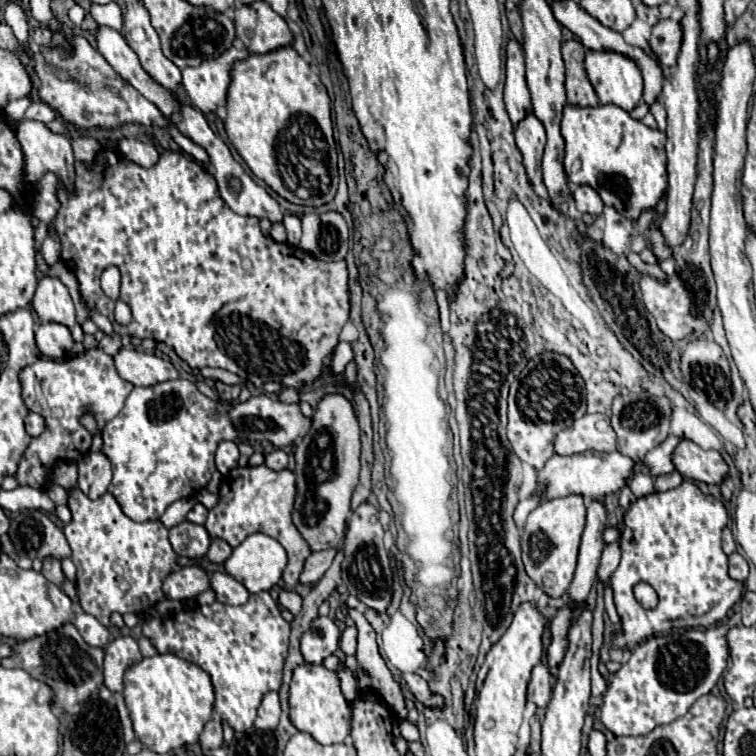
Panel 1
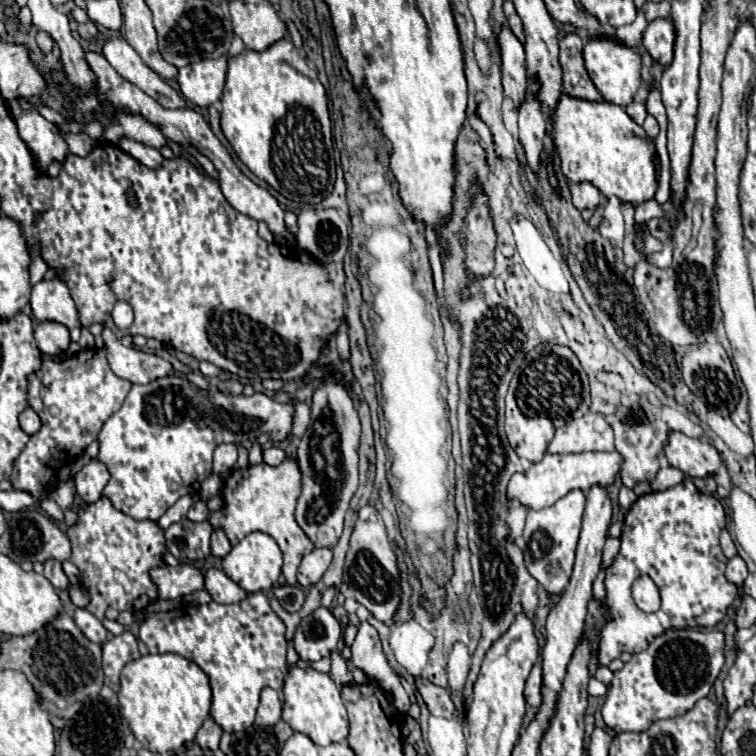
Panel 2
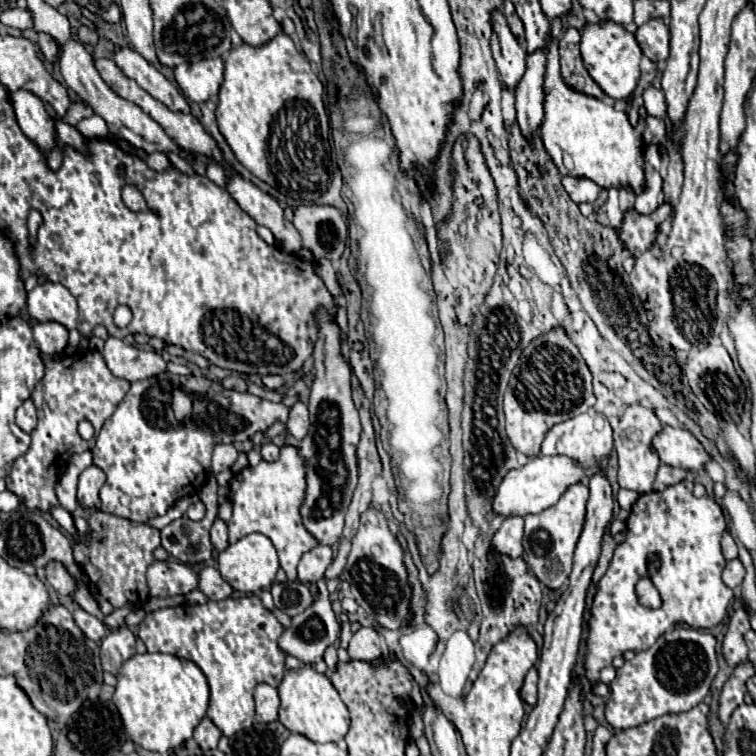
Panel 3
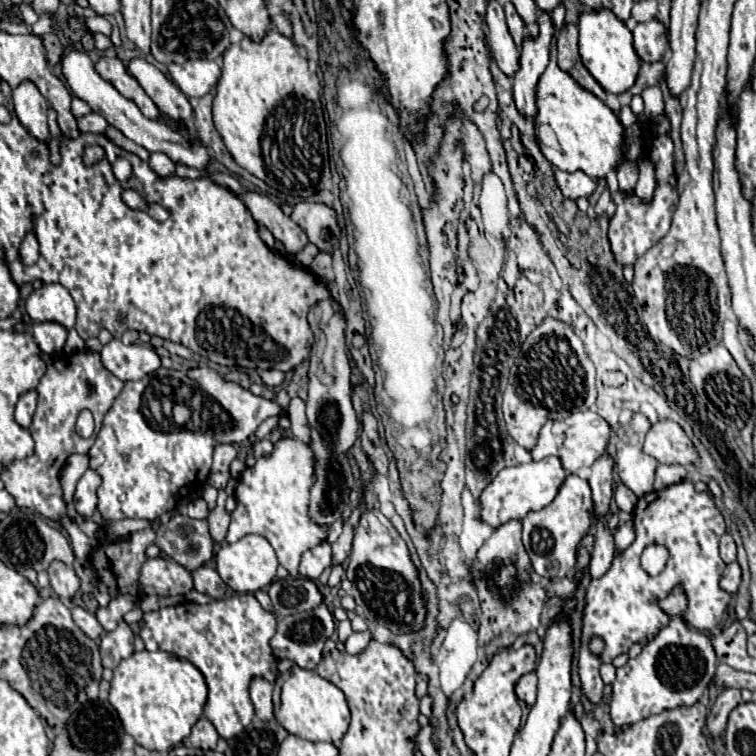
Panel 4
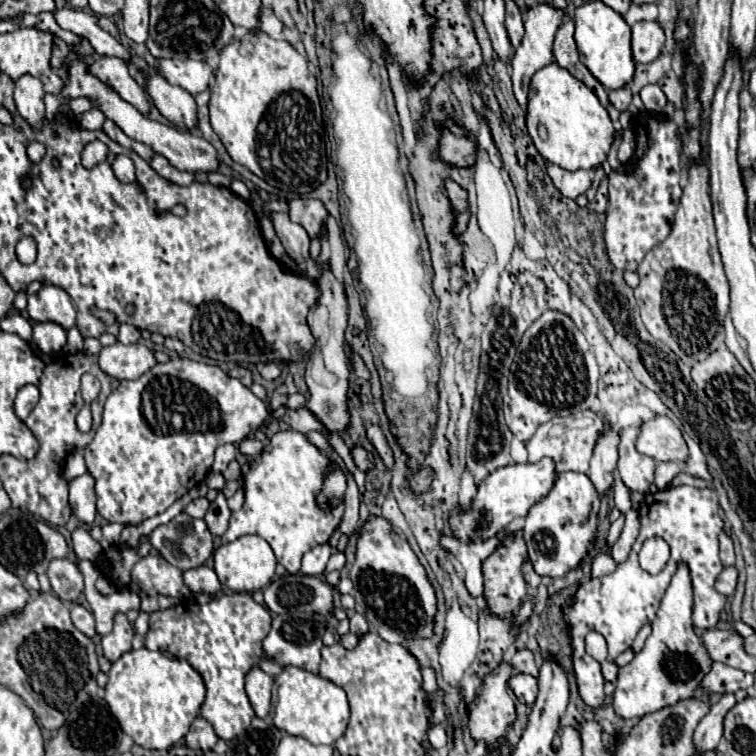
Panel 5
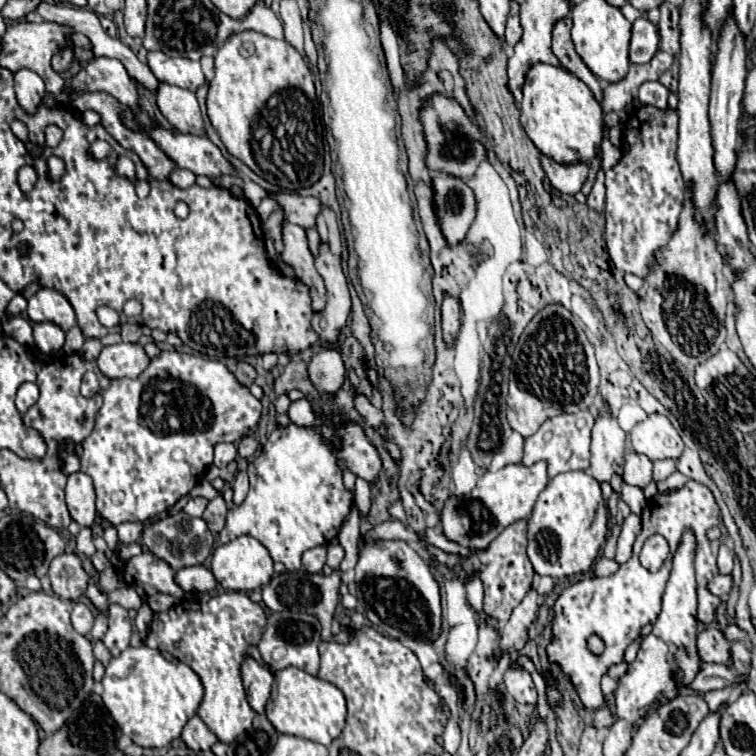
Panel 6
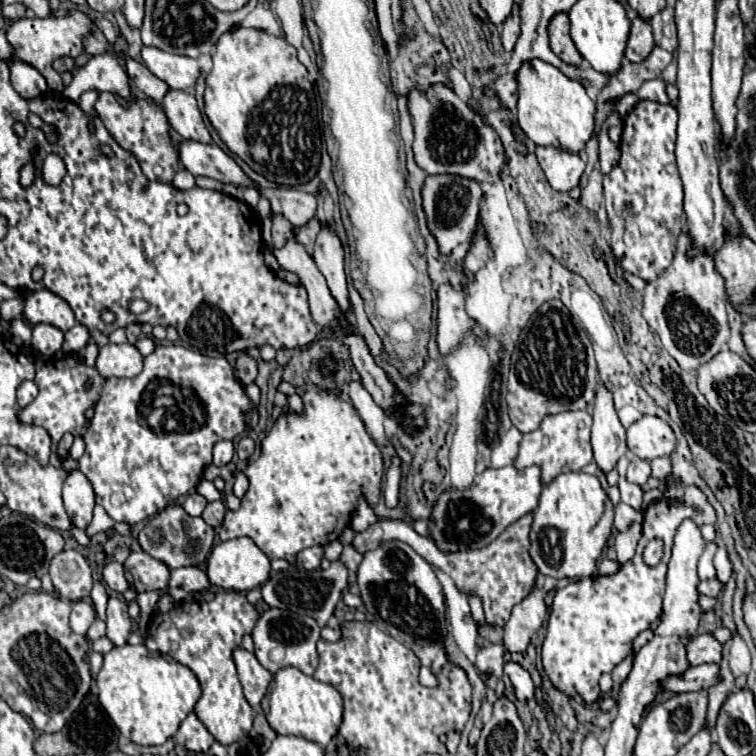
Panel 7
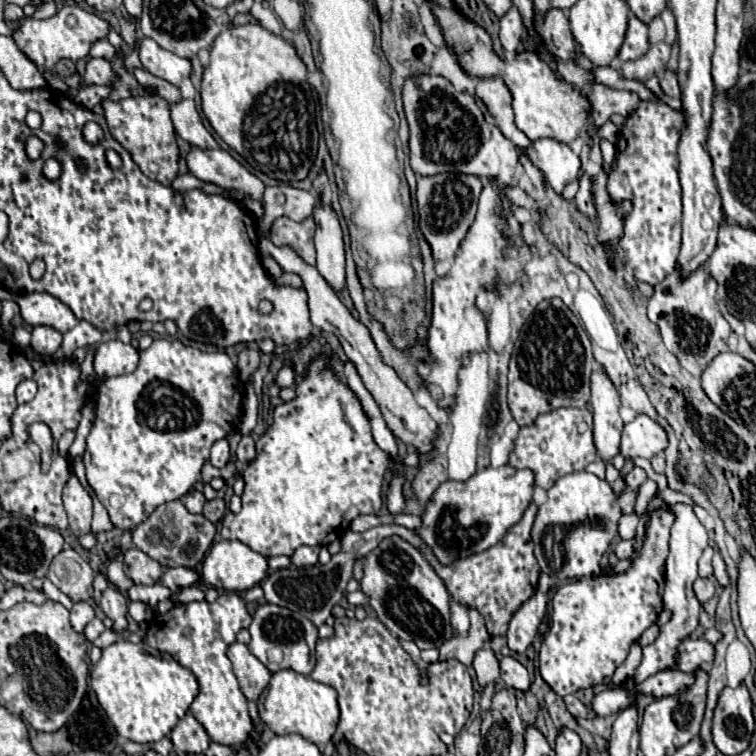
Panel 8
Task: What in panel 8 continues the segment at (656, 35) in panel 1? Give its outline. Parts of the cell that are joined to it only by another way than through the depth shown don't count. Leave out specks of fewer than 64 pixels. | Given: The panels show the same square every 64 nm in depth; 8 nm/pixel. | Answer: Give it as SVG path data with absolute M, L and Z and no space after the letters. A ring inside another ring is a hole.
M630 18L626 40L618 52L618 58L620 60L638 60L648 52L648 48L650 48L648 26L644 22L640 22L638 18Z

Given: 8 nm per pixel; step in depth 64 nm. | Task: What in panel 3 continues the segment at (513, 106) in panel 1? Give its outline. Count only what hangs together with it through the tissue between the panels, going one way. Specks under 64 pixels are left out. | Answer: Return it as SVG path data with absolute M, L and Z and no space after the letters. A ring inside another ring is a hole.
M502 12L492 14L494 34L490 38L492 54L506 90L516 92L518 80L522 80L522 72L526 72L526 52L520 48L518 40L508 28L508 22Z

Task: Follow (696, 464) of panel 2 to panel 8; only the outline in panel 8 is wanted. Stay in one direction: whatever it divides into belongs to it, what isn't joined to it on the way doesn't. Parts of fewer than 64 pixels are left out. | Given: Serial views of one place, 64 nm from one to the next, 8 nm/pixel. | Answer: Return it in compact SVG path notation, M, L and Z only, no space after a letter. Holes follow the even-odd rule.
M646 414L636 416L634 422L628 422L622 432L620 450L624 458L654 458L662 456L668 448L666 430Z

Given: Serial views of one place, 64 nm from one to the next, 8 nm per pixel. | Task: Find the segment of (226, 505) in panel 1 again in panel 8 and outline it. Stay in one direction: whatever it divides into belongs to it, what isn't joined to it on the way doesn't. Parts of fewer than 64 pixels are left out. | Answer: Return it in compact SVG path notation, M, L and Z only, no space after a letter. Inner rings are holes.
M324 356L312 360L310 364L310 372L304 376L304 380L296 386L296 400L286 402L276 406L274 410L274 422L272 426L266 430L266 434L256 442L256 460L248 464L248 468L244 470L244 480L246 480L246 488L242 494L242 510L238 514L232 514L230 510L226 510L226 516L222 520L222 530L220 536L224 540L240 540L244 544L248 544L252 550L260 552L262 556L270 558L270 556L292 556L296 548L300 546L328 546L330 542L338 540L348 528L350 522L358 516L358 514L378 514L380 506L382 506L382 482L384 482L384 474L390 468L390 458L386 452L382 452L372 434L370 434L370 422L366 418L366 414L360 408L360 402L356 400L356 396L350 392L350 388L346 384L342 384L338 380L338 376L328 368L328 360Z

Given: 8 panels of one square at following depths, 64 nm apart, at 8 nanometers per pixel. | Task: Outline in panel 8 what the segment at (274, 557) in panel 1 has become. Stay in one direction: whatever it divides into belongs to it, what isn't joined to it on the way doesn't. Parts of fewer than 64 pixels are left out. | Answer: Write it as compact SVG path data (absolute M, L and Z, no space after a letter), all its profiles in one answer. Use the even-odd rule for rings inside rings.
M240 540L216 542L208 550L208 554L204 558L204 566L202 566L202 582L204 584L224 588L230 592L244 592L244 590L260 584L266 576L268 576L268 560L260 552L254 552L248 544L242 544Z

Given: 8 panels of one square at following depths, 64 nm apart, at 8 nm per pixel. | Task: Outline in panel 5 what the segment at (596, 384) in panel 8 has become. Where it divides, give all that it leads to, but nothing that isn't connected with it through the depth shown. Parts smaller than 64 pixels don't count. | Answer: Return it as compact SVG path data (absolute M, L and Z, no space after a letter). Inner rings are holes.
M606 428L604 436L598 440L594 448L594 456L590 460L588 478L592 480L596 492L600 498L604 498L606 490L612 488L614 482L614 470L618 462L618 434L610 428Z

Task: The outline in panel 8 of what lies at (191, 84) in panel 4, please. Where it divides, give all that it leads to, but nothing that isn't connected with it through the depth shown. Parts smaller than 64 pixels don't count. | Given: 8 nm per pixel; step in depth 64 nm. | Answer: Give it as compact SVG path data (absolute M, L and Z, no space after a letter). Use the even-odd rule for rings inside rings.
M142 38L140 42L140 62L150 74L168 80L174 86L180 86L182 80L192 76L192 62L188 58L166 52L150 38Z

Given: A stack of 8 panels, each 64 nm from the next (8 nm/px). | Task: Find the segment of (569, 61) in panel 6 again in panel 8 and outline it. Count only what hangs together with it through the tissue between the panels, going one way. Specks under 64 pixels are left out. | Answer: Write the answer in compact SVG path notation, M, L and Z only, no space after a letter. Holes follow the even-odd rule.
M550 10L544 16L542 24L542 40L550 48L550 52L560 60L574 60L576 42L570 32L568 16L562 10Z

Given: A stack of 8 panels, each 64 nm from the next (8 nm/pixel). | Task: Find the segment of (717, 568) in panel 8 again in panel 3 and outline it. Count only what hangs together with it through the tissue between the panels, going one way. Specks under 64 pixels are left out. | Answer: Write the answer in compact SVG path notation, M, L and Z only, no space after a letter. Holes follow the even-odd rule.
M728 532L722 534L722 554L724 554L726 560L738 558L738 546L736 546L736 542L732 540L732 536Z

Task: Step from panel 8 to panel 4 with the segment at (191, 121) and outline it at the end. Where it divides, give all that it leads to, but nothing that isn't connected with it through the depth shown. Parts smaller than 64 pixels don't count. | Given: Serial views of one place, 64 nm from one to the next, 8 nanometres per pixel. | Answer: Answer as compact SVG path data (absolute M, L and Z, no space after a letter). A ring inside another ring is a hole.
M130 58L128 72L138 80L144 92L154 100L154 104L174 120L190 120L192 106L182 90L170 82L156 66L146 62L144 58Z

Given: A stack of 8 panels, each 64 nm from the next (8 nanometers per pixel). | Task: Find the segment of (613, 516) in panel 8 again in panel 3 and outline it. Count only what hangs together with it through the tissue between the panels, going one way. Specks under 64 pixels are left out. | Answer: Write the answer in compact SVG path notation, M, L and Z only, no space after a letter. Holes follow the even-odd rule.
M630 404L622 412L618 426L614 430L614 446L618 452L618 466L620 466L618 478L620 478L622 488L636 490L640 494L652 490L654 476L656 476L658 466L660 466L658 452L654 452L654 448L652 448L652 440L660 430L662 430L662 422L656 418L654 410L650 410L642 404ZM574 484L570 486L564 496L558 500L558 504L542 510L540 514L526 514L524 524L524 560L528 568L534 572L534 576L546 584L550 590L558 590L570 576L572 568L572 556L578 542L578 536L582 532L584 514L586 514L586 486Z

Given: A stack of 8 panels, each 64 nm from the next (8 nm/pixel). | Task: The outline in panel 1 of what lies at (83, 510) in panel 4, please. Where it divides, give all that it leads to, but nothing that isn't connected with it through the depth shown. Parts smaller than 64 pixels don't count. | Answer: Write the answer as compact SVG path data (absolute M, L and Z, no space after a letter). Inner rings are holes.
M88 452L78 464L78 486L80 490L96 500L102 496L112 482L112 464L104 452Z

